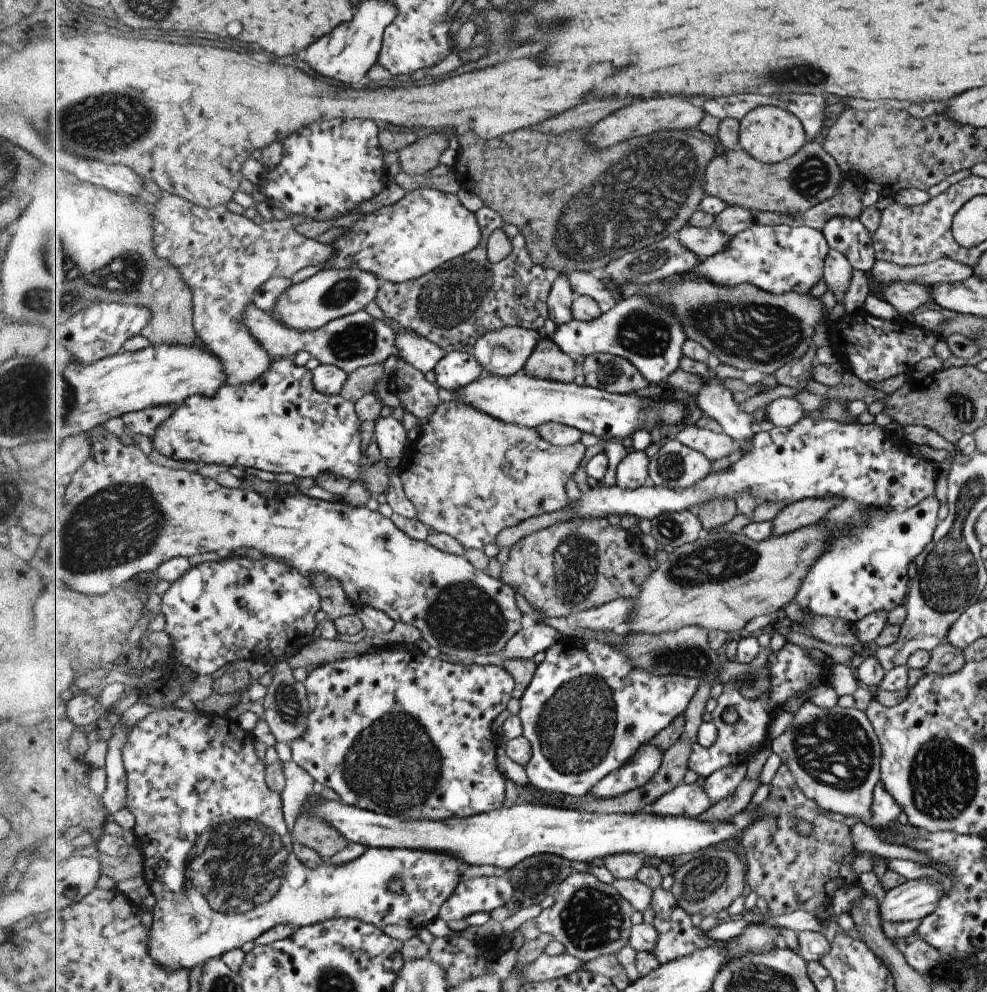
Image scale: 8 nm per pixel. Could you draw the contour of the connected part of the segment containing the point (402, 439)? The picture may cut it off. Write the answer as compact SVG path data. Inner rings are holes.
M393 416L375 418L374 436L379 445L383 458L386 460L403 458L405 452L412 445L405 426Z

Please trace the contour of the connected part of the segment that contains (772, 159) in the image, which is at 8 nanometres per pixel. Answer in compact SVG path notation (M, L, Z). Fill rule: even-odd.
M763 105L754 108L740 120L740 143L751 156L764 163L780 163L804 147L809 136L804 129L802 120L789 109L777 105Z

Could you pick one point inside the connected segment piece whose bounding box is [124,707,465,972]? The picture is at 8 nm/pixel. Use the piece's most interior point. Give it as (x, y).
(218, 856)

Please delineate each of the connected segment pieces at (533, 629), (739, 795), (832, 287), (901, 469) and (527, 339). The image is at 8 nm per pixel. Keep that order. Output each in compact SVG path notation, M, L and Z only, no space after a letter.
M529 623L512 638L504 650L504 655L509 659L532 659L539 652L546 653L561 638L563 636L559 630L545 623Z
M757 778L756 781L744 780L731 798L708 808L698 818L711 823L731 821L734 816L743 813L743 810L747 808L747 804L751 802L751 798L753 798L753 794L755 794L755 790L759 788L759 785L761 785L760 778Z
M829 250L824 263L823 282L826 289L833 293L836 302L841 303L843 300L847 286L849 286L849 280L851 280L851 270L849 261L840 252Z
M809 415L793 426L775 427L757 433L748 453L723 471L712 473L695 487L668 489L642 486L631 490L621 488L618 484L611 488L596 486L579 500L570 502L565 509L570 512L571 519L599 518L609 514L622 517L627 514L639 520L653 520L664 512L684 511L687 508L696 511L712 498L735 498L743 490L750 490L757 502L788 500L788 504L791 504L811 497L839 497L854 500L865 507L903 512L926 496L933 495L942 467L933 461L902 452L900 441L898 435L885 435L875 423L839 424L827 419L815 420Z
M504 326L481 336L472 353L485 371L508 377L524 370L541 339L535 329Z

